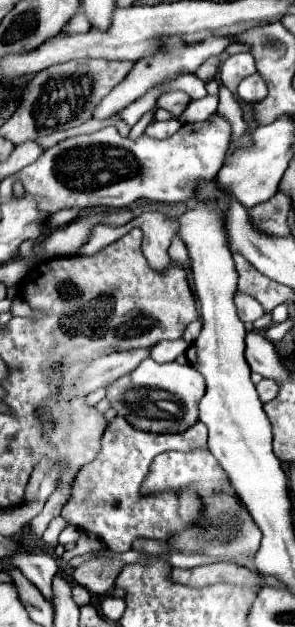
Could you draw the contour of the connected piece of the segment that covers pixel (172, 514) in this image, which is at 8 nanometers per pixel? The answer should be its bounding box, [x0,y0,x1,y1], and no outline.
[61,416,207,552]

